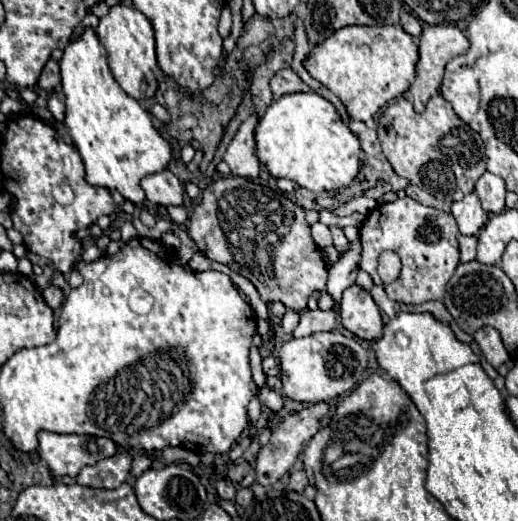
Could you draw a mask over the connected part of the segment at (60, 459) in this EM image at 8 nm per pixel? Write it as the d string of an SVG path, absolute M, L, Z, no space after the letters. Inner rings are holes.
M40 431L38 453L56 475L76 477L82 467L118 453L116 443L106 437L90 435L58 435Z

